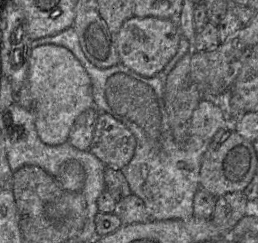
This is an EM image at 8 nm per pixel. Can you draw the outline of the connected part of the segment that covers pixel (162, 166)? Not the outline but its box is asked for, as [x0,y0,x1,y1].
[30,26,231,221]

